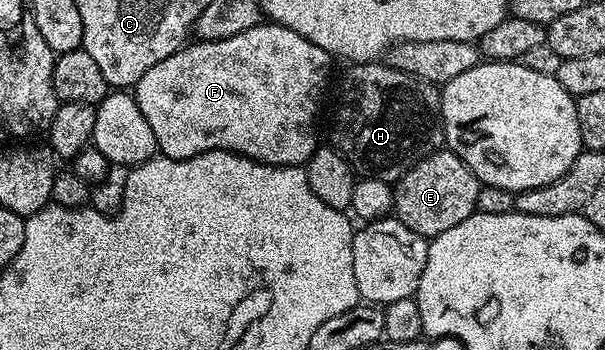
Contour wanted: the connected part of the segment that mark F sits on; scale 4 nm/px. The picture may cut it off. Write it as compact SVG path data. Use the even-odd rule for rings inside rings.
M262 22L251 30L235 34L235 38L186 43L175 54L163 58L163 62L155 62L155 66L151 66L151 70L147 70L143 78L139 78L139 82L135 85L135 99L139 110L143 112L143 118L147 118L147 126L151 126L151 134L155 134L157 150L162 156L170 156L173 160L186 160L211 150L224 150L224 152L238 152L241 156L257 160L261 164L273 164L276 168L296 168L308 164L319 147L317 111L321 108L321 95L324 94L325 83L329 80L329 63L331 57L328 52L315 46L307 38L295 34L295 30L284 28L281 24Z

